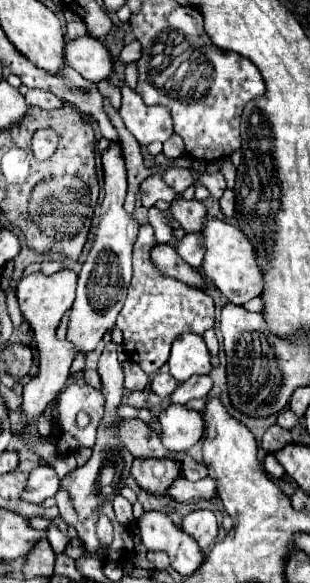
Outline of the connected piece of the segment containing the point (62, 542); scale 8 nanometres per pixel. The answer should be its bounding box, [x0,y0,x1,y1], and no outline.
[48,526,68,554]

